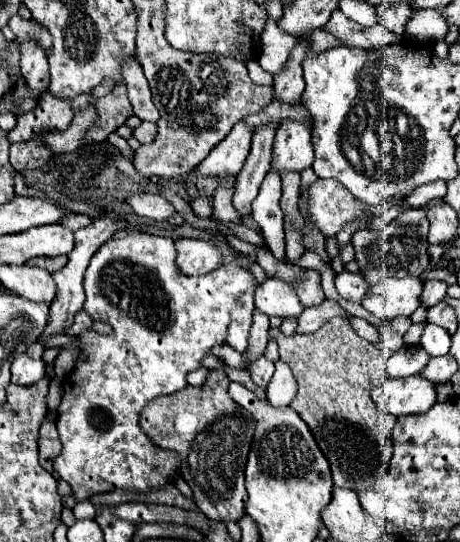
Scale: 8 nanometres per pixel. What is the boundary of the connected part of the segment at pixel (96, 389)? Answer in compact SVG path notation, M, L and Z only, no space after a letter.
M131 233L131 235L123 237L123 239L121 237L115 237L115 239L107 241L93 255L93 259L91 259L91 263L89 263L89 267L85 271L83 287L85 287L83 311L87 311L93 321L105 321L105 323L109 323L113 327L113 333L111 335L97 335L95 331L89 329L89 331L85 331L81 335L81 339L83 339L83 361L75 365L75 369L69 375L69 381L65 381L63 399L61 399L61 405L59 405L59 411L57 411L57 415L59 415L57 417L57 431L59 431L63 449L61 449L59 457L53 461L53 469L59 473L59 477L63 481L69 483L71 495L75 497L77 503L87 501L93 495L111 493L113 489L125 489L125 491L137 491L137 493L153 493L153 491L159 491L161 487L165 487L171 481L179 479L179 465L181 465L181 461L177 459L179 455L175 451L163 451L163 449L155 447L145 437L145 433L141 433L141 427L139 427L141 409L145 407L147 401L151 401L155 397L181 391L187 385L187 379L185 379L187 373L193 371L193 369L199 369L199 359L203 359L209 353L211 347L223 343L225 333L227 333L227 325L229 325L229 311L235 305L237 297L243 291L247 291L249 287L253 287L253 275L249 273L249 269L245 269L241 265L235 265L235 263L229 263L229 265L221 265L213 273L207 273L207 275L201 275L201 277L185 277L183 273L179 273L179 269L175 265L175 245L173 245L173 239L169 239L169 237L157 237L157 235L149 235L149 233Z

